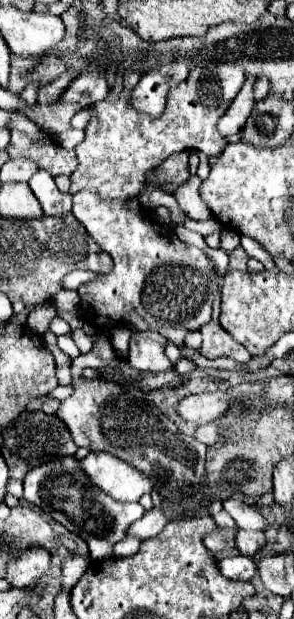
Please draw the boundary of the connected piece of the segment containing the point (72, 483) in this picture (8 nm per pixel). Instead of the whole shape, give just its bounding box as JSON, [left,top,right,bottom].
[24,456,144,560]

